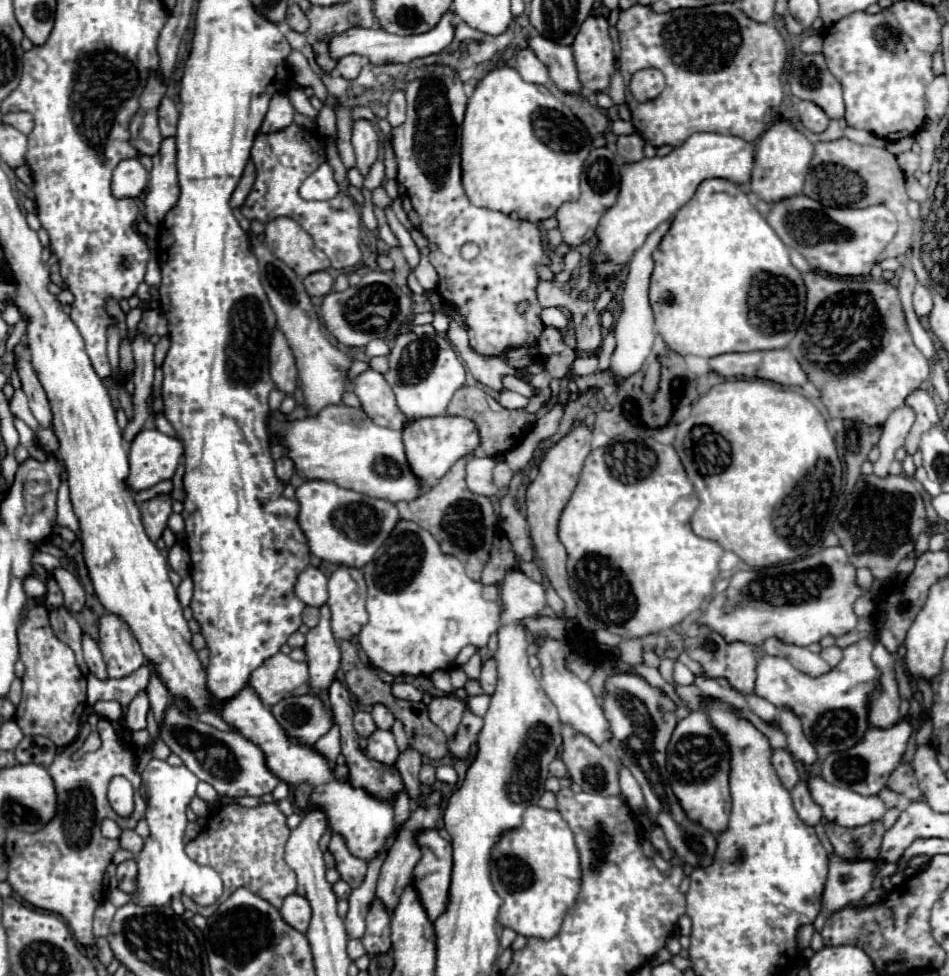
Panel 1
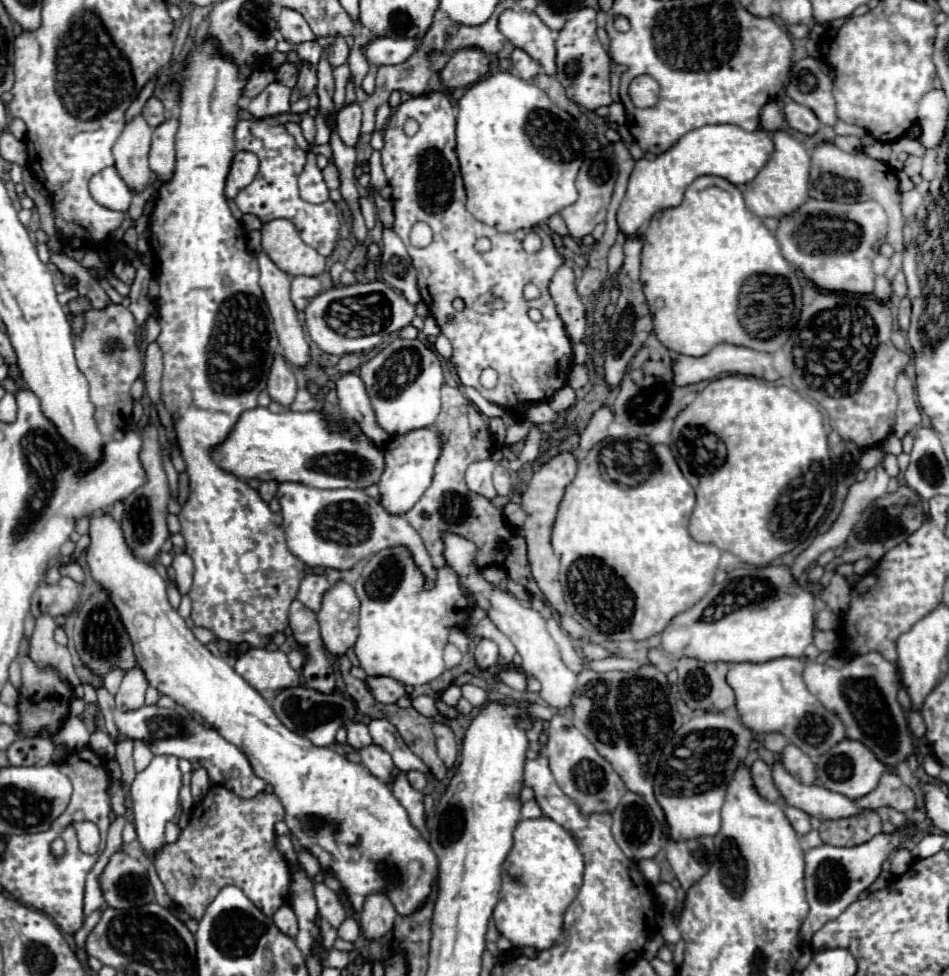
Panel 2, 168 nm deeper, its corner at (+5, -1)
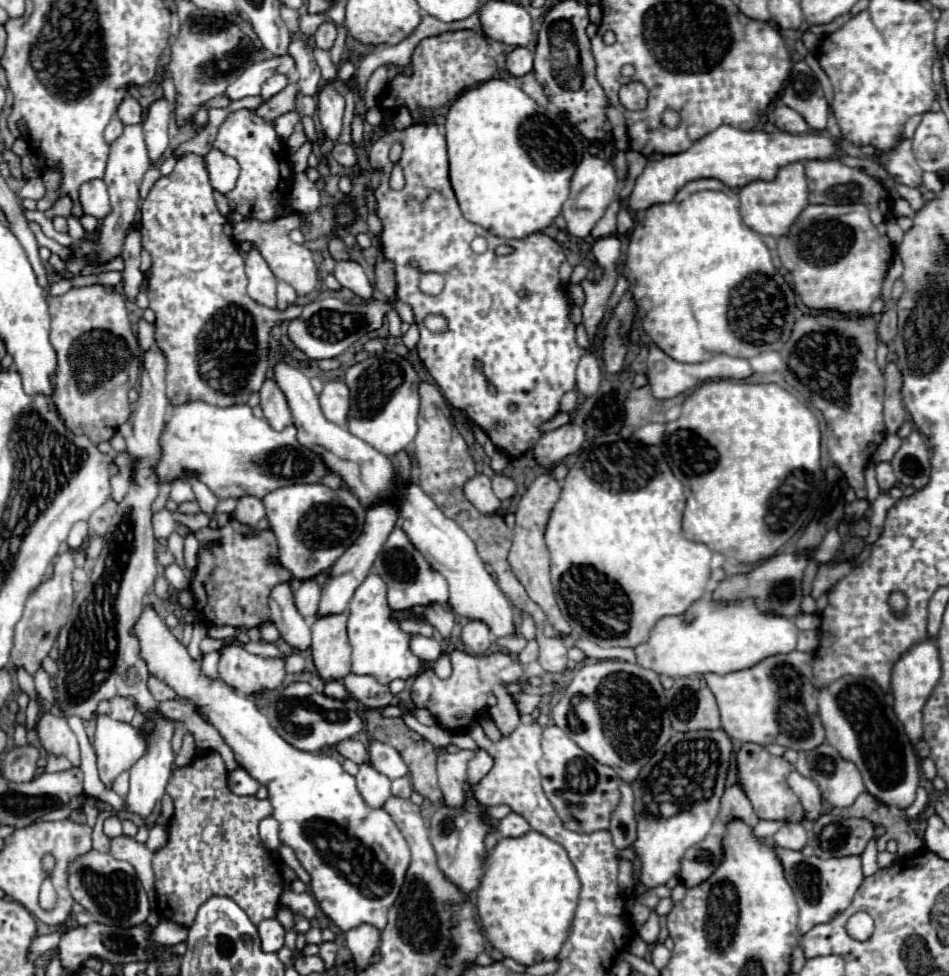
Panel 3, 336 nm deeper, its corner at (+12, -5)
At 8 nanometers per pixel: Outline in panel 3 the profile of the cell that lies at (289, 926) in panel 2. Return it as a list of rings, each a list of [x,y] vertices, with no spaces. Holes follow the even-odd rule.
[[[276,918],[260,922],[258,924],[258,932],[260,932],[260,940],[262,940],[262,950],[264,952],[278,952],[284,946],[286,930],[282,928],[282,924]]]

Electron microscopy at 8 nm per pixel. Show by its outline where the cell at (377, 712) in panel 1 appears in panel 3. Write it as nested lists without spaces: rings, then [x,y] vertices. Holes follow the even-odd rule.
[[[370,740],[370,764],[380,770],[380,774],[386,774],[390,780],[394,778],[402,778],[408,774],[408,766],[402,760],[402,756],[398,754],[398,750],[394,750],[392,746],[384,744],[384,742],[376,742]]]

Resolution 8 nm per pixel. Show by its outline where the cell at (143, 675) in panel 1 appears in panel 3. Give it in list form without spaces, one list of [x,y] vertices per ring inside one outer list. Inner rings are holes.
[[[116,696],[110,700],[110,706],[112,706],[112,718],[114,720],[122,720],[122,722],[130,722],[136,714],[136,706],[132,706],[132,702],[124,696]]]

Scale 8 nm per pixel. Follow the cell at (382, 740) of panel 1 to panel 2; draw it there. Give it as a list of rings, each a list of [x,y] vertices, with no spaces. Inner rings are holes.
[[[371,744],[363,750],[359,750],[361,754],[361,764],[375,776],[379,778],[381,782],[391,782],[395,776],[393,776],[393,768],[395,764],[391,762],[391,756],[385,752],[385,750],[379,750],[379,746]]]

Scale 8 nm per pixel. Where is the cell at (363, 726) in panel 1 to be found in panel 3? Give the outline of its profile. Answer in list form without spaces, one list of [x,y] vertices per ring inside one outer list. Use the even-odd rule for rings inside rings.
[[[346,738],[342,742],[336,744],[336,750],[344,756],[344,758],[350,758],[354,760],[356,764],[362,764],[368,760],[368,750],[366,746],[358,740],[358,738]]]

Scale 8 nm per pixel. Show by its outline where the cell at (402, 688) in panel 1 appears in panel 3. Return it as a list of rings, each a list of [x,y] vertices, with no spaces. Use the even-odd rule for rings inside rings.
[[[348,674],[344,678],[344,686],[350,696],[360,700],[368,708],[386,708],[392,704],[394,694],[386,684],[380,684],[372,676],[358,676],[358,674]]]

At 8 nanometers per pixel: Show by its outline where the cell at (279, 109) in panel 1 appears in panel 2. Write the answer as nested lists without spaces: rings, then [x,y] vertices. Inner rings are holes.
[[[271,82],[257,98],[253,98],[249,102],[247,110],[255,118],[283,114],[283,112],[289,110],[289,94],[291,94],[291,88],[287,88],[287,86],[279,84],[279,82]]]

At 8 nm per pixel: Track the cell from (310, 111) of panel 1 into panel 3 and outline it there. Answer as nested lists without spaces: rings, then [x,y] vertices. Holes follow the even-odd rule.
[[[298,172],[292,178],[290,192],[288,192],[288,202],[292,210],[300,214],[310,214],[320,206],[320,192],[314,182],[308,180],[306,172]]]

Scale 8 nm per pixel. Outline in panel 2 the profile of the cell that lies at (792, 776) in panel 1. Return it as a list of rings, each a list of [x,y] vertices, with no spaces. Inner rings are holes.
[[[757,760],[757,762],[753,762],[749,772],[751,772],[753,788],[759,792],[759,796],[763,796],[767,802],[779,802],[779,792],[771,780],[769,764],[765,764],[763,760]]]

